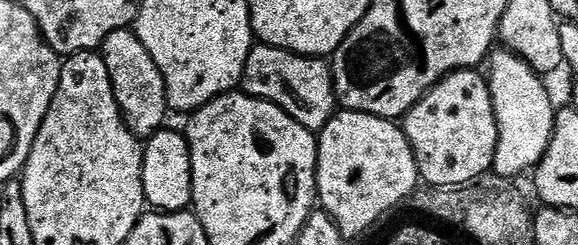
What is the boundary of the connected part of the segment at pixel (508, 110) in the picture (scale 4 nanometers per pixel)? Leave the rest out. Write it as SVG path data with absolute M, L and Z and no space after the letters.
M507 50L491 53L492 76L490 87L500 126L500 138L496 147L496 157L492 163L495 175L500 178L531 173L548 153L548 143L556 129L557 109L552 108L552 96L541 77L525 60Z

